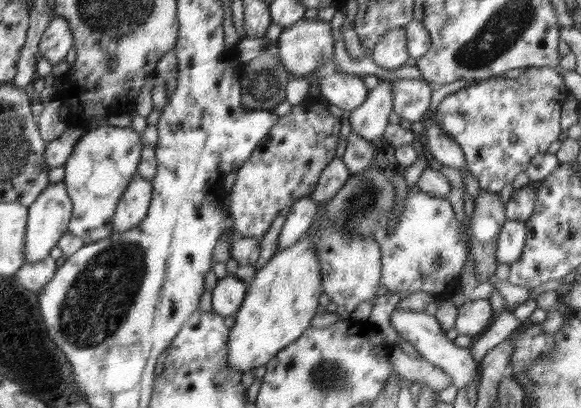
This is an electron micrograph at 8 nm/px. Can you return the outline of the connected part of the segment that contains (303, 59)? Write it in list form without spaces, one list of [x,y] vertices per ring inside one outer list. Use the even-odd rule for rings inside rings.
[[[319,18],[301,19],[291,26],[282,27],[282,33],[277,44],[277,55],[281,65],[287,73],[292,73],[295,76],[306,77],[315,68],[319,68],[321,64],[325,64],[329,59],[336,58],[331,22]]]

